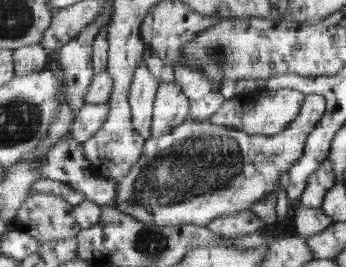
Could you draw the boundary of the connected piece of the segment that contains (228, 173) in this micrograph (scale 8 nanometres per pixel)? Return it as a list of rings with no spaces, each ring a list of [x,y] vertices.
[[[307,93],[302,113],[285,131],[277,135],[250,135],[245,131],[214,124],[212,121],[187,119],[174,129],[174,133],[146,140],[142,158],[126,176],[117,179],[114,205],[122,213],[128,213],[140,221],[164,227],[206,226],[214,219],[249,210],[255,202],[264,200],[269,194],[275,194],[279,189],[279,179],[282,185],[286,185],[289,168],[292,168],[294,161],[303,157],[307,138],[326,114],[327,104],[326,96]]]

